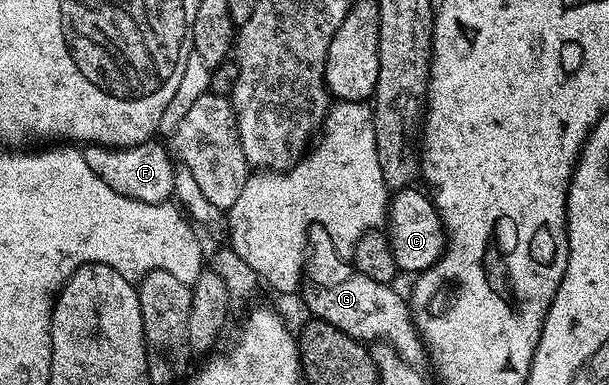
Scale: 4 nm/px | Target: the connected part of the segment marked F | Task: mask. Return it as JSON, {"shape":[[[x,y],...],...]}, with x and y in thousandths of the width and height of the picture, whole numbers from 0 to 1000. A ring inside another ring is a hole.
{"shape":[[[259,364],[232,369],[222,379],[158,379],[143,377],[135,390],[144,436],[171,468],[190,499],[227,522],[263,527],[274,522],[286,501],[287,423],[281,397]],[[281,421],[281,423],[279,423]]]}

